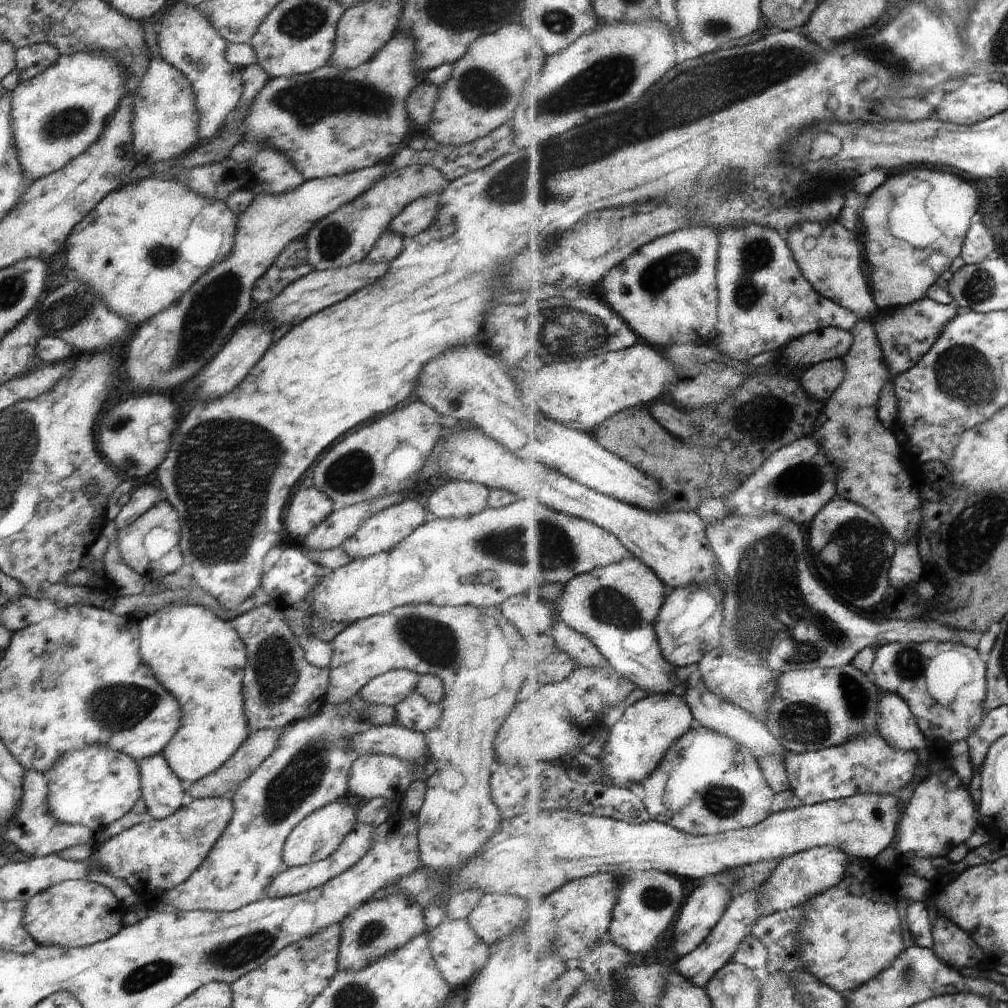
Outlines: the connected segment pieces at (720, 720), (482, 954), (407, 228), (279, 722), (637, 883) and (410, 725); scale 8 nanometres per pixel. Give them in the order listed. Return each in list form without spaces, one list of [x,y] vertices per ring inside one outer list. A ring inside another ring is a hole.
[[[693,676],[690,679],[685,696],[696,715],[697,725],[727,734],[731,739],[748,747],[756,756],[773,753],[782,747],[781,740],[778,740],[778,737],[774,736],[774,733],[766,723],[758,720],[758,717],[748,712],[745,708],[731,703],[715,692],[712,692],[707,688],[704,679],[697,679],[696,676]]]
[[[466,919],[444,920],[438,926],[428,929],[426,935],[436,966],[441,972],[442,978],[453,989],[468,982],[472,976],[482,970],[490,956],[492,946],[482,942],[482,939],[472,930]]]
[[[440,193],[422,197],[411,202],[394,220],[387,230],[402,238],[413,237],[426,230],[437,214],[437,200]]]
[[[273,603],[260,605],[236,617],[230,624],[240,635],[247,652],[247,665],[243,668],[243,705],[250,733],[266,729],[284,729],[287,724],[301,719],[320,708],[327,700],[329,668],[315,667],[306,662],[304,651],[297,639],[297,631],[286,622],[283,611]]]
[[[633,871],[623,878],[614,920],[610,927],[613,941],[631,953],[644,954],[654,948],[654,942],[675,924],[681,915],[686,888],[674,873],[664,871]]]
[[[415,691],[395,706],[395,718],[404,728],[426,734],[441,719],[441,707]]]

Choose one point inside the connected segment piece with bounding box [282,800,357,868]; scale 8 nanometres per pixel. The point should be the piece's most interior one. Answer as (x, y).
(317, 837)

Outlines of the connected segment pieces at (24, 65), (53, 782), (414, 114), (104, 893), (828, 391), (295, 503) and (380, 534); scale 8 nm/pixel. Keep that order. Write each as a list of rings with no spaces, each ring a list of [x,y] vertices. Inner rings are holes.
[[[36,43],[15,52],[15,69],[21,81],[27,81],[52,66],[60,58],[55,46]]]
[[[90,745],[84,750],[67,753],[45,776],[48,778],[49,809],[54,818],[58,819],[59,823],[82,825],[94,832],[126,816],[141,798],[141,776],[136,761],[127,754],[113,751],[106,745]]]
[[[424,79],[418,82],[405,98],[405,109],[409,119],[420,126],[427,124],[438,96],[438,89],[438,86]]]
[[[86,879],[61,881],[30,897],[24,907],[22,927],[42,946],[87,947],[118,934],[127,908],[105,886]]]
[[[843,359],[815,364],[803,373],[806,393],[819,401],[829,401],[845,382],[847,368]]]
[[[314,485],[308,488],[298,486],[292,492],[289,504],[284,513],[286,532],[291,539],[305,537],[317,524],[320,524],[334,510],[333,502]]]
[[[406,497],[397,505],[388,507],[365,520],[354,533],[354,536],[346,539],[341,547],[353,559],[363,559],[379,552],[386,552],[398,546],[402,540],[410,536],[411,532],[432,519],[434,519],[433,514],[426,507],[420,505],[417,499]]]

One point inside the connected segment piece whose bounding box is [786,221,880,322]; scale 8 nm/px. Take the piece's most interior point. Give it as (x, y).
(831, 258)

